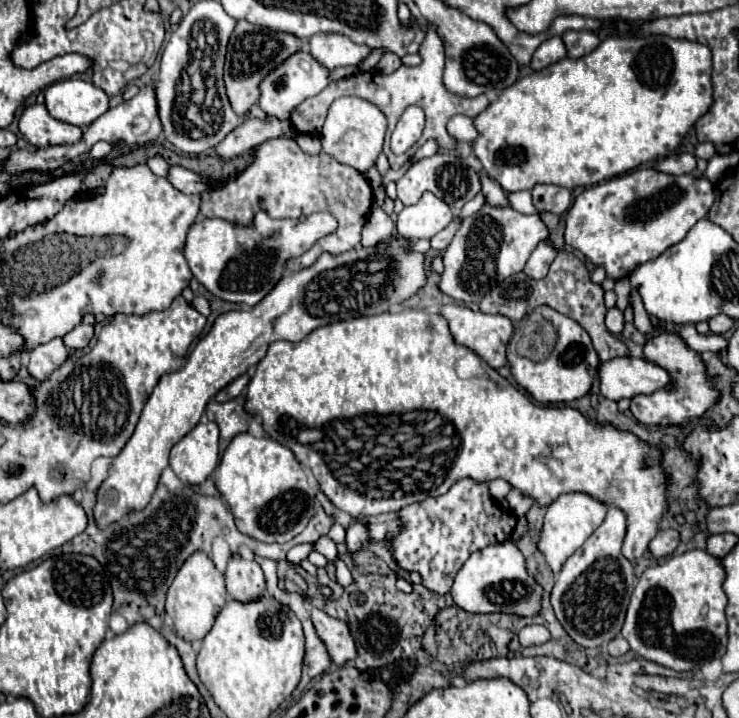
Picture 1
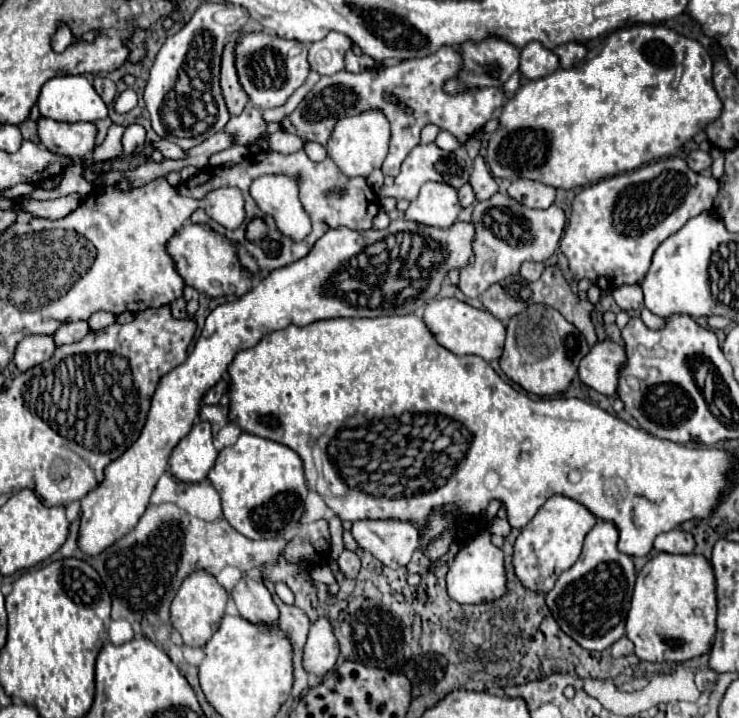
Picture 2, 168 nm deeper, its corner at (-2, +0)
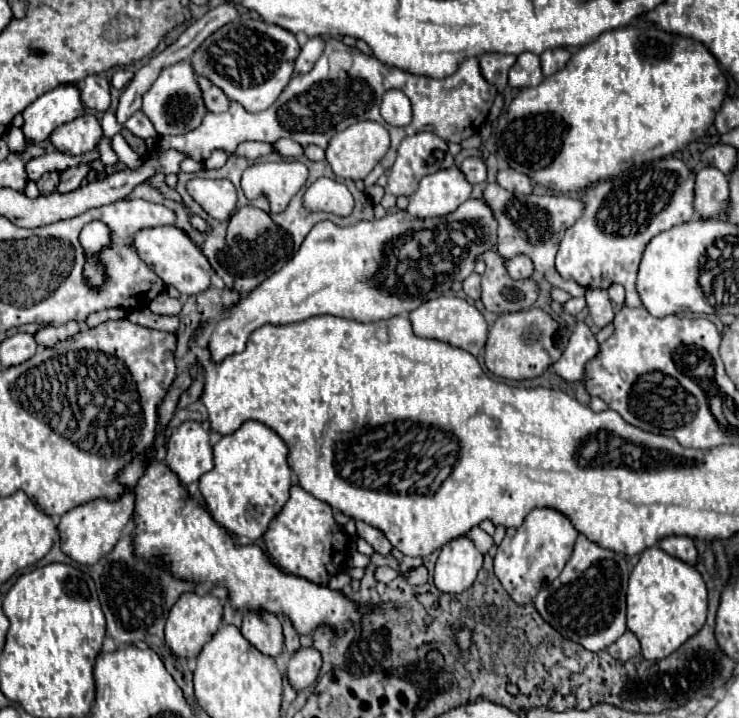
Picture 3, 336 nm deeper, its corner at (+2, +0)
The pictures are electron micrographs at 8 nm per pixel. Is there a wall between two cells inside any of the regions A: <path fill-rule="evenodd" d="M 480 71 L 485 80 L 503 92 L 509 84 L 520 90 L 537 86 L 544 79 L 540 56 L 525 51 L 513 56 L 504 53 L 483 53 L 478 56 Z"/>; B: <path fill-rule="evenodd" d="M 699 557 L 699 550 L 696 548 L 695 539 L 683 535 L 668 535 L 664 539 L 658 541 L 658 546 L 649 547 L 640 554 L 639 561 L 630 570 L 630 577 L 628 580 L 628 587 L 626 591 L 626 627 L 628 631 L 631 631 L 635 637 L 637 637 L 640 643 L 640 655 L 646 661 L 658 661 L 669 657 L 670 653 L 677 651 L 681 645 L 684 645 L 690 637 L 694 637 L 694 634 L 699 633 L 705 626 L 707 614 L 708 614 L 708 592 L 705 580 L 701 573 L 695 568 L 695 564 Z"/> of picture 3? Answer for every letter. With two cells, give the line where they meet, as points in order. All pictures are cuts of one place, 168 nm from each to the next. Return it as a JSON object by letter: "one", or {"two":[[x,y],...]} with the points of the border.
{"A":{"two":[[516,56],[507,73],[508,83]]},"B":{"two":[[658,547],[673,556],[690,562],[694,566]]}}

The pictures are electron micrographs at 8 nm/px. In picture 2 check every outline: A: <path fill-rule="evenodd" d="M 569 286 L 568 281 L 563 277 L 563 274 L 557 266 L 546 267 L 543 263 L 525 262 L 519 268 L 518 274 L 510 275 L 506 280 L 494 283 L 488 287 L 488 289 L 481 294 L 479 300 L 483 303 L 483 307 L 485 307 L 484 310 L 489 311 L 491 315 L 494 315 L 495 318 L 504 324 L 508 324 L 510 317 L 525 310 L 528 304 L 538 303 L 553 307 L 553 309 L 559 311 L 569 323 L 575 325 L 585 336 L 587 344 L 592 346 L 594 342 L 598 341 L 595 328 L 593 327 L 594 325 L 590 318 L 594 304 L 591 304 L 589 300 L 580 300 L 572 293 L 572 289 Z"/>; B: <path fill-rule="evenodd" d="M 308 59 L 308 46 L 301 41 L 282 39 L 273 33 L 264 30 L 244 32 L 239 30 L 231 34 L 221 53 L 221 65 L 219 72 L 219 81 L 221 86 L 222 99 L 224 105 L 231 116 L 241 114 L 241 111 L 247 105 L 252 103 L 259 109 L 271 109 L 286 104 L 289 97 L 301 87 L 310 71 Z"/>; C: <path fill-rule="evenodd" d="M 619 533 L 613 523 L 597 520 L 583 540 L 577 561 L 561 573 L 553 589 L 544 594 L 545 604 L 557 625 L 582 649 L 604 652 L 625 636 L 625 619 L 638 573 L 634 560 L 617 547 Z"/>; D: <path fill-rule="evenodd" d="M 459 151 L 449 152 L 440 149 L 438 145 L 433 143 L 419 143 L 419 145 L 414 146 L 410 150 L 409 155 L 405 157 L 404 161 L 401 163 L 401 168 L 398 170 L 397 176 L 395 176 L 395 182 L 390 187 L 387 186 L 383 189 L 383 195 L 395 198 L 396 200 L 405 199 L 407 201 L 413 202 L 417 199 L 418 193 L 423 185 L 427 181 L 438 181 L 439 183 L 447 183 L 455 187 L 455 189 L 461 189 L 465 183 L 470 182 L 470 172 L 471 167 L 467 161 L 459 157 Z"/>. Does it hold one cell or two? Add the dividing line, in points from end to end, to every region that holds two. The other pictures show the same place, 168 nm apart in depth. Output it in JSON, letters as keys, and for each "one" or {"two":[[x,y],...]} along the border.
{"A":{"two":[[546,267],[537,280],[533,282],[527,281],[518,274]]},"B":{"two":[[244,32],[236,39],[233,46],[233,67],[236,70],[238,84],[249,101]]},"C":"one","D":"one"}

